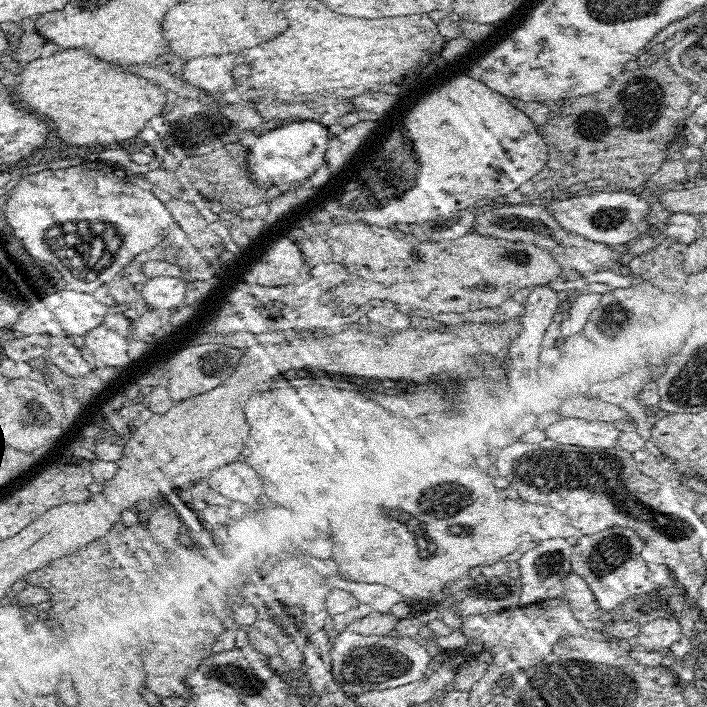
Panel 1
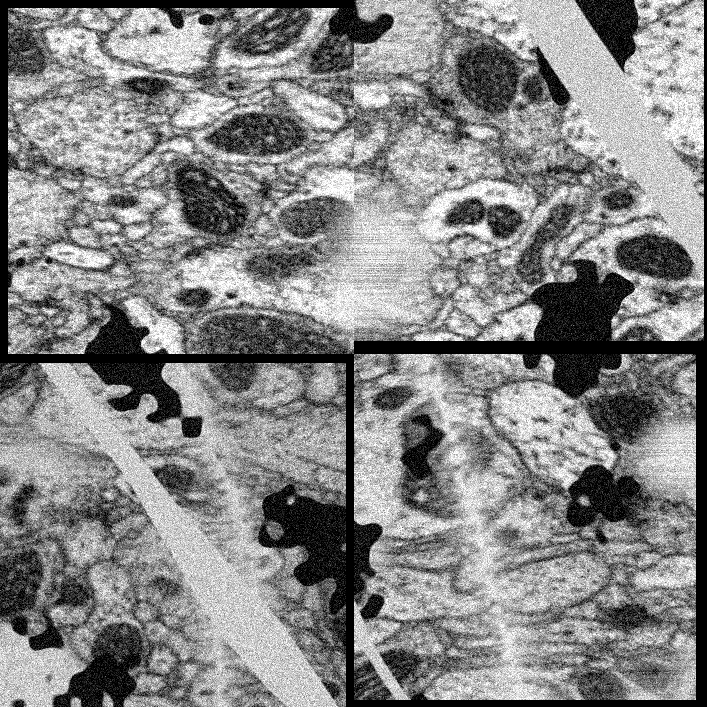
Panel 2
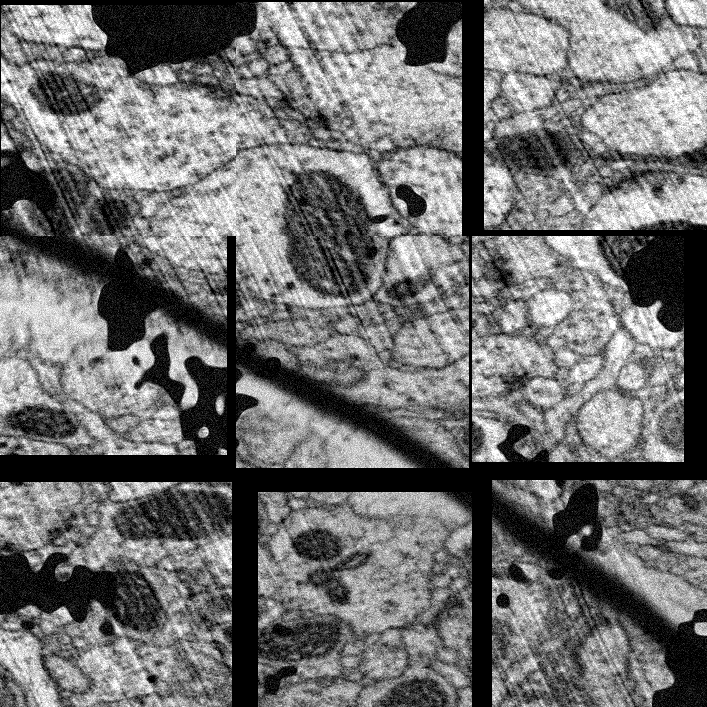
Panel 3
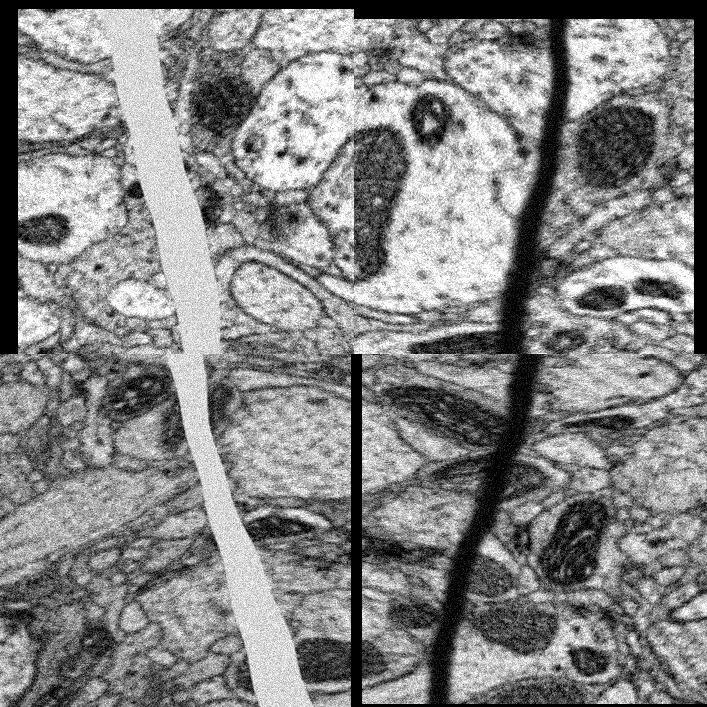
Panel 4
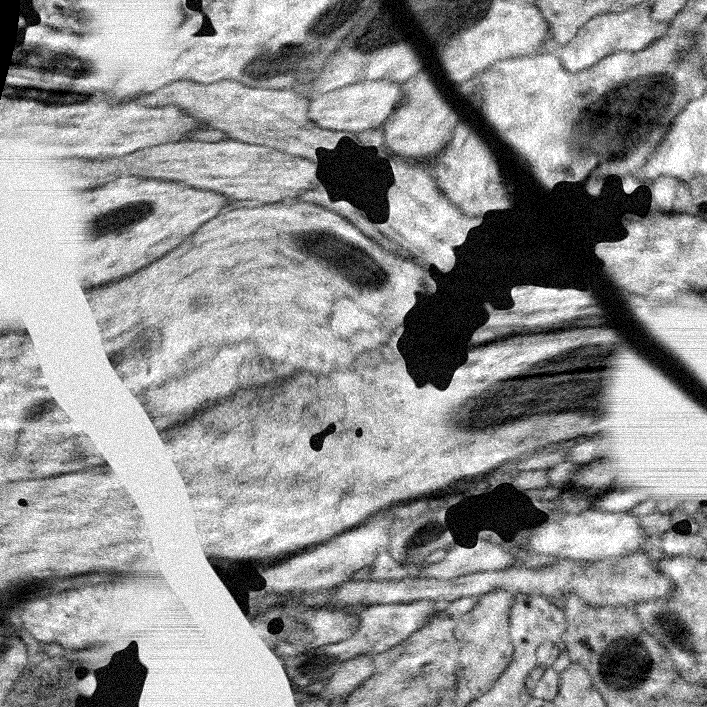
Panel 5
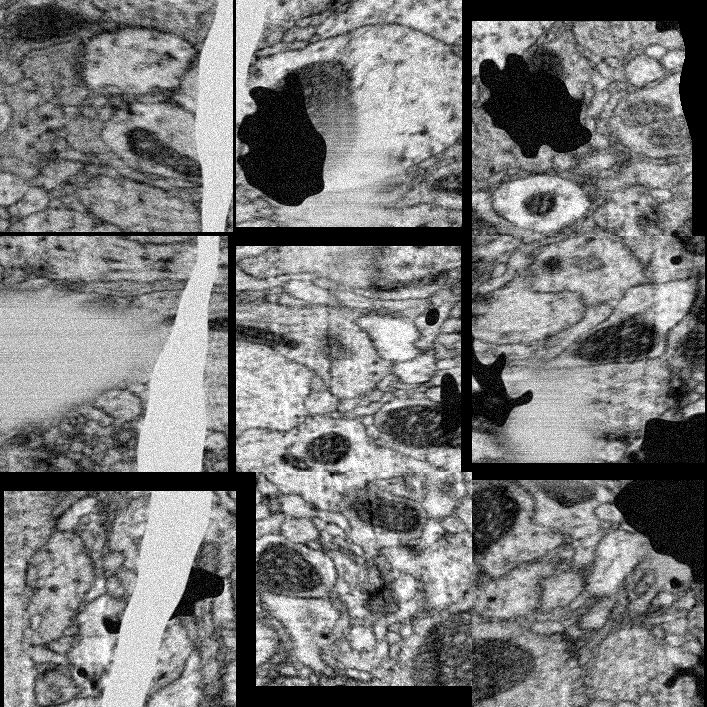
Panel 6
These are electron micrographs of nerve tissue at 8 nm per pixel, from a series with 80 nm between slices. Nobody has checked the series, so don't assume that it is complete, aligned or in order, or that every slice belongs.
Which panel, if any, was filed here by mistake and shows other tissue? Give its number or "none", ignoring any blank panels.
5

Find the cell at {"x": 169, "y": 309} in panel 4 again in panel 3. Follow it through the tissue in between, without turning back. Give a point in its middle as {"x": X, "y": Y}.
{"x": 547, "y": 309}

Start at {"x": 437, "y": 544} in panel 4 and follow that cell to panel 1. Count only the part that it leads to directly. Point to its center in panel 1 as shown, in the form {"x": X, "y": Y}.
{"x": 475, "y": 524}

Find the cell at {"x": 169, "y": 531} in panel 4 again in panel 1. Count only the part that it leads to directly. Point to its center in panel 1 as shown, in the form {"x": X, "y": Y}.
{"x": 241, "y": 482}

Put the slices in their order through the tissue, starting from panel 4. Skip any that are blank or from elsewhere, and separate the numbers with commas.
4, 2, 3, 6, 1

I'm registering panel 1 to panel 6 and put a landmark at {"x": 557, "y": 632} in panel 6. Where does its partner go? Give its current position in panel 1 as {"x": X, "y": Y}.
{"x": 662, "y": 665}

